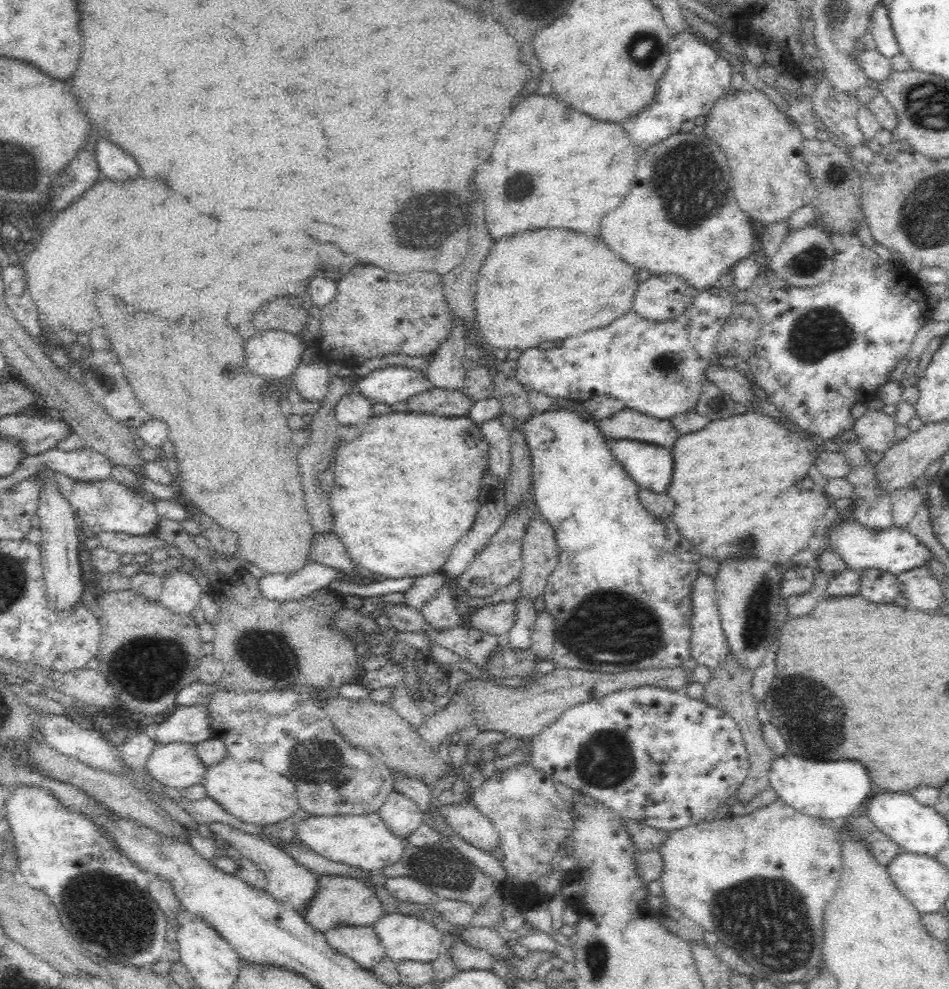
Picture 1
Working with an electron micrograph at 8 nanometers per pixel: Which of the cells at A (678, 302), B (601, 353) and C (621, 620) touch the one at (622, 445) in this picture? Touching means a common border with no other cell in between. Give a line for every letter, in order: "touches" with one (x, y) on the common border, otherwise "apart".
A: apart
B: apart
C: touches (621, 465)

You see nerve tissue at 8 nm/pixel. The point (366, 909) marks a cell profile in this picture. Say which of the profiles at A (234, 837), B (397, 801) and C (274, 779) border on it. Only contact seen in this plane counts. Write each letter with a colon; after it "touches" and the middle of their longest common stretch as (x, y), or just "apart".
A: touches (311, 896)
B: apart
C: apart

